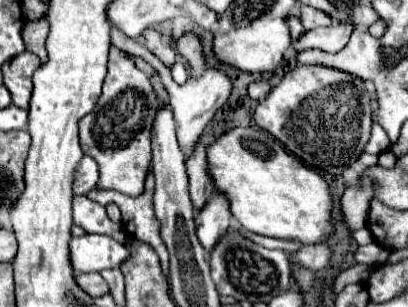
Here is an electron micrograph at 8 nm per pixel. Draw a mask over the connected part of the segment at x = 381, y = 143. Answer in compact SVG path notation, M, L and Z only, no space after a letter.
M374 123L374 125L372 125L370 139L368 139L368 143L366 143L364 151L366 151L366 153L380 155L380 153L382 153L382 151L386 151L386 149L388 149L388 137L386 137L386 133L382 131L382 127L380 127L378 123Z

